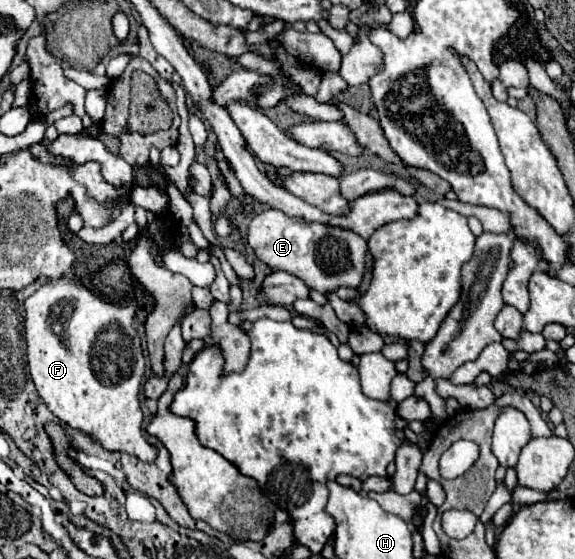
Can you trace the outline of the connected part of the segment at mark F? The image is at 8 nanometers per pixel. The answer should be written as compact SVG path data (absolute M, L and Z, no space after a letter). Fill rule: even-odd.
M77 276L61 278L55 284L41 286L35 294L25 300L25 336L29 370L35 388L49 410L67 426L91 434L107 450L121 450L137 456L143 462L157 458L157 448L143 436L141 422L143 410L139 402L139 388L145 374L145 358L141 350L139 332L133 326L137 302L133 298L121 302L109 302L99 294L93 294ZM61 324L63 334L55 334L53 326Z

